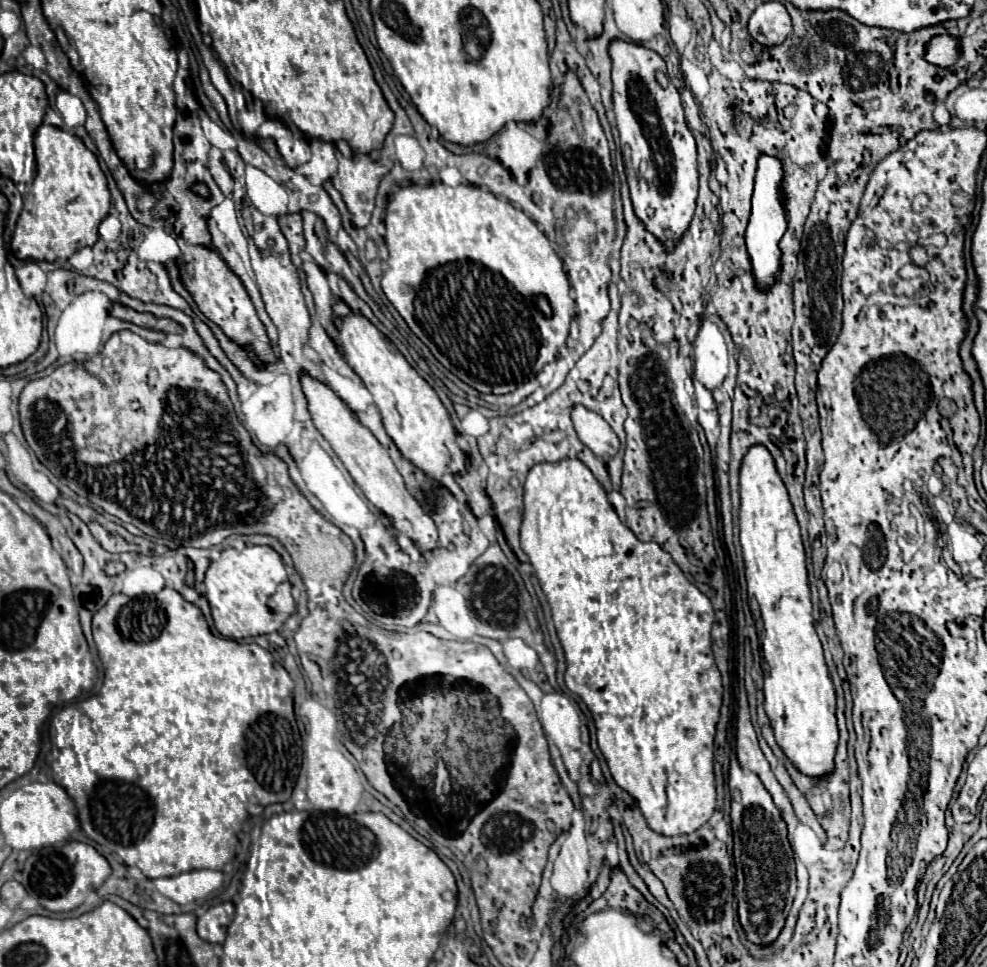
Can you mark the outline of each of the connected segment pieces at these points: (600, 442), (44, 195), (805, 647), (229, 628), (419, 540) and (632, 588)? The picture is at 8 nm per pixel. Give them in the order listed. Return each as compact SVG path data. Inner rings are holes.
M575 406L573 408L573 426L579 434L579 440L597 456L597 458L613 458L619 452L619 438L611 430L611 426L595 412Z
M39 126L35 132L37 176L13 232L11 250L21 260L67 260L71 254L97 242L97 228L107 216L111 194L99 168L97 156L87 150L81 138L55 128Z
M751 446L741 464L741 510L739 510L739 530L741 548L745 560L747 592L759 604L759 622L763 626L761 634L761 654L769 666L765 674L765 712L771 720L777 744L787 754L787 758L807 776L827 776L833 770L833 756L839 738L835 720L835 688L829 678L829 670L823 658L823 646L813 626L811 594L807 582L805 550L799 534L799 524L793 506L787 496L787 488L781 482L775 462L767 448Z
M245 546L243 550L225 548L221 558L211 562L205 572L205 596L211 606L215 628L233 640L277 632L295 612L291 584L281 556L271 546Z
M303 376L301 384L309 402L309 412L313 416L315 428L327 438L365 498L393 522L391 528L397 532L397 536L409 538L419 552L433 550L433 546L437 546L437 526L433 526L433 518L429 518L429 514L421 510L421 504L413 498L413 494L409 494L405 480L401 478L401 474L397 474L393 460L377 442L377 438L357 420L357 416L339 400L339 396L329 386L309 376Z
M563 460L559 464L537 464L531 468L527 482L525 482L525 514L521 522L521 548L529 556L539 584L543 592L547 594L547 602L551 606L555 630L559 636L559 642L565 650L567 658L567 672L565 672L565 684L571 692L581 696L581 700L587 704L587 708L593 714L595 726L597 726L597 740L599 748L609 764L609 770L615 778L615 782L637 800L647 826L665 836L681 836L691 834L697 828L701 828L715 812L715 776L713 776L713 738L715 738L715 726L719 722L719 708L721 708L721 674L713 662L711 652L711 624L715 620L713 606L709 598L693 586L681 568L675 564L669 552L665 552L657 542L641 542L617 516L615 508L609 504L607 492L597 482L597 478L591 474L591 470L581 460Z

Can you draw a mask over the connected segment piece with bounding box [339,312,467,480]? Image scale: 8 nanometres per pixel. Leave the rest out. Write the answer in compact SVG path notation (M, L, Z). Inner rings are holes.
M355 312L341 320L339 340L345 360L371 392L381 412L383 426L401 450L401 456L433 480L441 480L445 472L451 476L461 476L467 470L467 458L457 444L457 430L449 418L449 412L435 390L415 372L395 344L365 316Z

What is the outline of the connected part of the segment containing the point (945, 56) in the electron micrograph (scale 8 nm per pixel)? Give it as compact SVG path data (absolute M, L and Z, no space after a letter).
M933 36L927 46L925 46L925 54L923 58L933 64L933 66L941 66L941 68L949 68L953 66L953 62L957 62L957 58L961 56L961 40L957 36Z

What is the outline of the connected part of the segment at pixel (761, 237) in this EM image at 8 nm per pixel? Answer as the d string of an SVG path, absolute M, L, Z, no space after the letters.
M759 154L757 172L755 172L755 188L753 188L753 198L751 198L751 214L749 214L749 224L745 230L745 244L747 244L751 274L753 274L757 290L761 292L769 290L777 282L777 278L781 278L779 242L787 230L785 192L781 188L783 178L785 178L785 170L781 166L781 160L769 154Z

